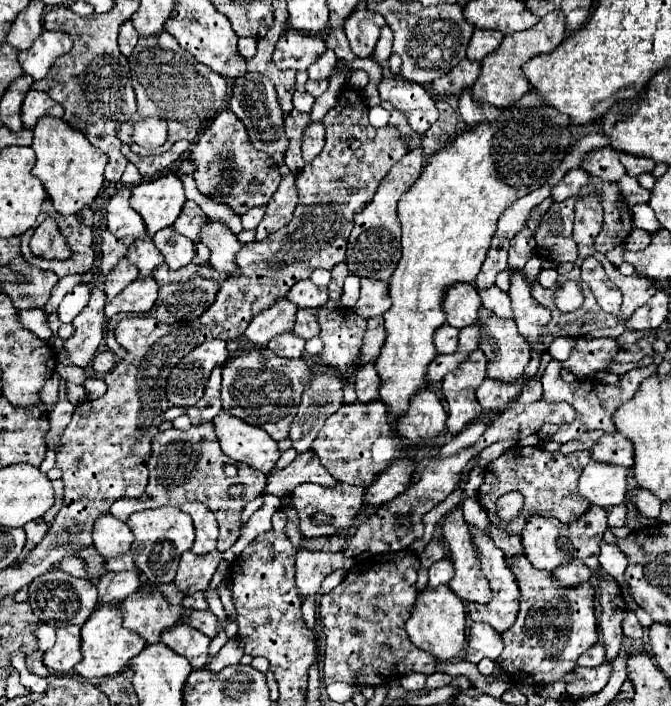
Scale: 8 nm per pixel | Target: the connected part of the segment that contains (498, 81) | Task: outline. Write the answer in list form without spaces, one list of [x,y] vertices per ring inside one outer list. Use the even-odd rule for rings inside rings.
[[[552,11],[552,13],[544,15],[532,29],[526,29],[526,31],[520,31],[514,35],[506,35],[504,41],[498,45],[498,49],[494,49],[494,53],[490,53],[482,61],[482,73],[472,87],[472,97],[482,103],[492,103],[500,109],[510,107],[524,93],[528,93],[532,89],[532,85],[528,83],[528,79],[522,73],[522,65],[536,55],[554,51],[554,47],[558,47],[564,41],[564,37],[566,37],[566,17],[560,11]]]

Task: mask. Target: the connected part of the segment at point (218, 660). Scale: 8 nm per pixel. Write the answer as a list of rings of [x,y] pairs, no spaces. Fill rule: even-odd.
[[[230,639],[230,641],[218,651],[218,655],[210,659],[208,669],[214,671],[214,673],[218,673],[220,669],[224,669],[224,667],[228,667],[228,665],[240,663],[240,657],[242,657],[242,655],[244,655],[244,643],[242,643],[240,639]]]

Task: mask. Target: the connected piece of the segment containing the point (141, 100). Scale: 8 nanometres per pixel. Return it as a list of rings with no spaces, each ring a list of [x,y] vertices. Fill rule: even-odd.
[[[158,33],[156,37],[140,37],[132,55],[128,57],[128,65],[132,69],[132,87],[138,103],[136,119],[140,117],[162,117],[168,123],[168,141],[158,149],[142,149],[140,145],[132,143],[133,124],[122,123],[118,137],[130,145],[132,153],[140,157],[160,155],[178,139],[194,141],[224,109],[226,103],[226,79],[206,65],[198,63],[190,53],[180,49],[178,41],[170,33]]]

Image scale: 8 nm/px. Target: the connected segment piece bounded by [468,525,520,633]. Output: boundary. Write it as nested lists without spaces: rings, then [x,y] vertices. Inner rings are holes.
[[[468,525],[468,529],[472,529],[472,543],[474,543],[474,549],[480,557],[480,569],[482,569],[484,577],[488,579],[488,583],[492,587],[492,595],[494,595],[488,605],[476,605],[476,609],[470,609],[470,617],[472,617],[472,621],[488,623],[498,633],[504,633],[516,621],[516,613],[518,613],[518,595],[520,593],[518,593],[516,579],[514,579],[512,571],[506,567],[504,553],[500,553],[500,549],[494,545],[494,541],[482,529],[478,529],[474,525]]]

